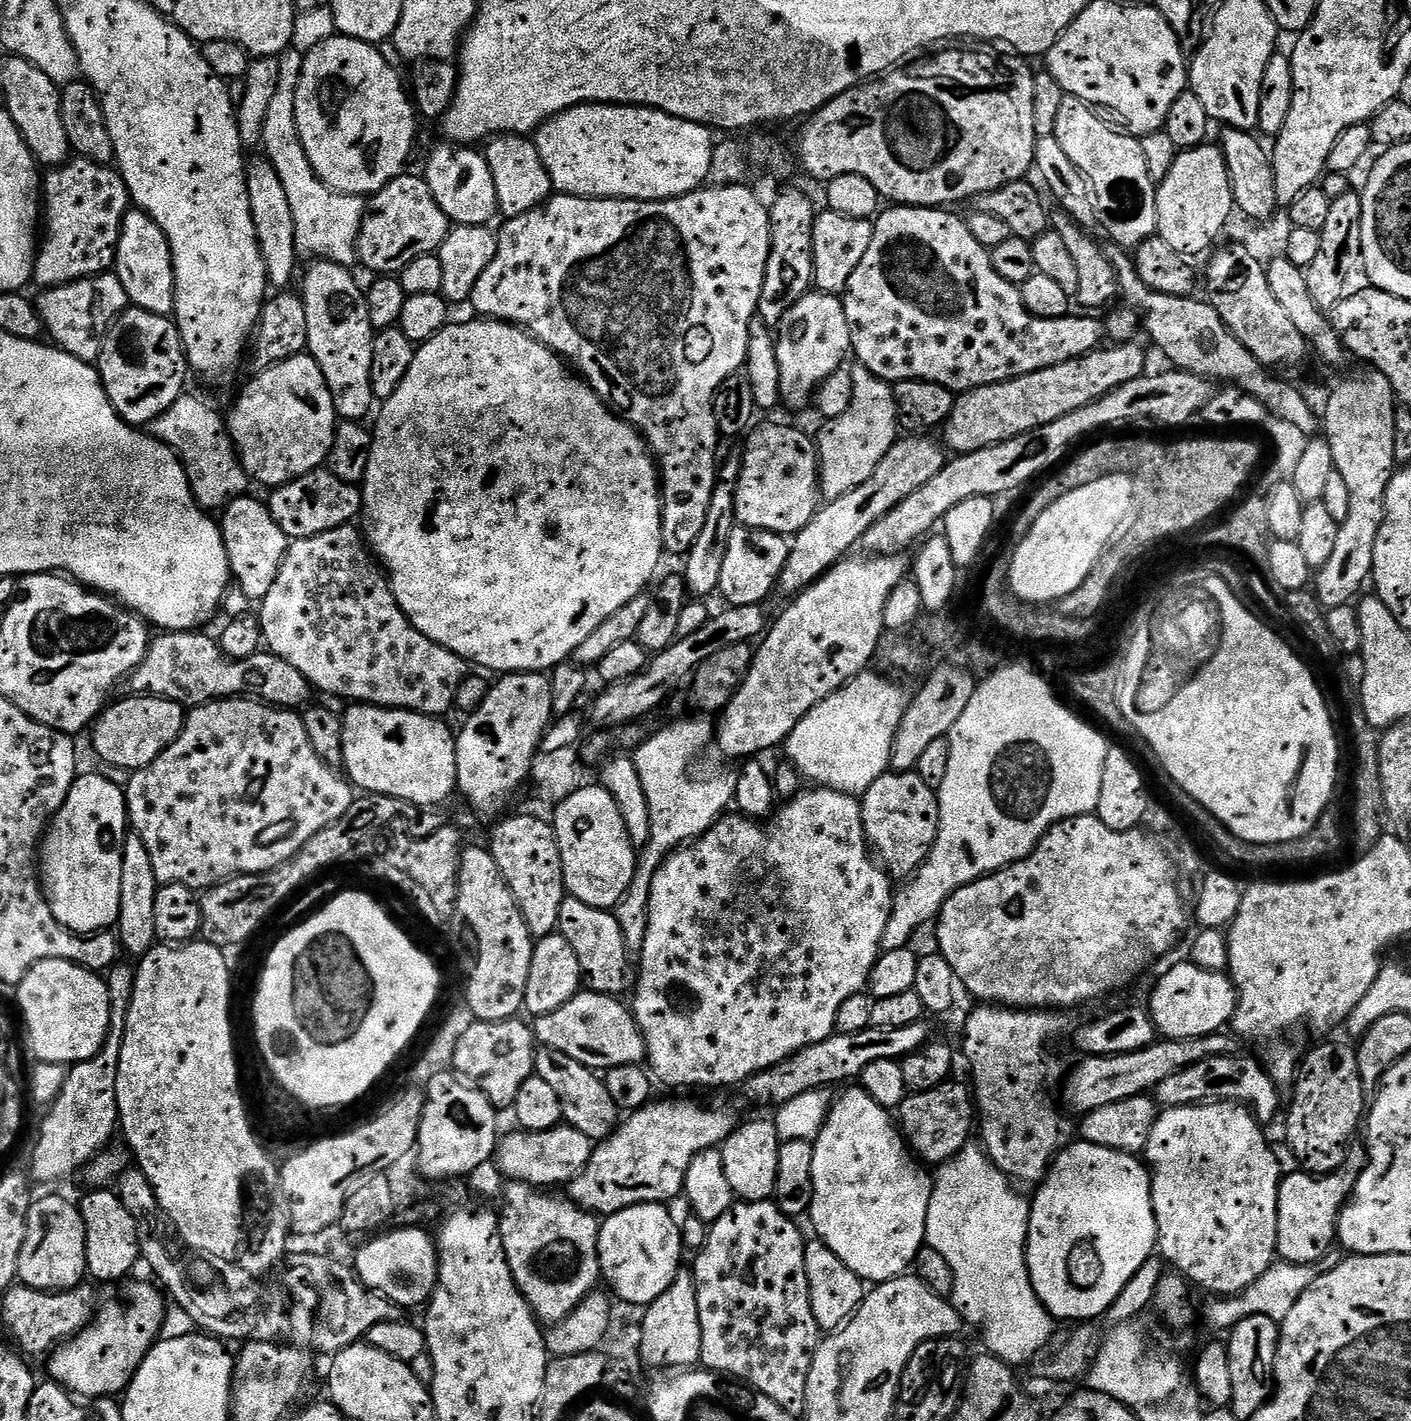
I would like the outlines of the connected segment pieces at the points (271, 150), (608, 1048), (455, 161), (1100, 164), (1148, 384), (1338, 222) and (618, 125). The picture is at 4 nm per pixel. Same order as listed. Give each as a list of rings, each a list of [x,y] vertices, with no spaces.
[[[289,46],[278,57],[278,88],[266,115],[262,141],[263,155],[272,163],[278,178],[282,178],[282,187],[286,189],[286,198],[290,201],[290,214],[294,214],[297,253],[301,257],[308,256],[307,258],[352,266],[357,263],[356,243],[366,200],[365,197],[336,192],[330,186],[326,186],[326,182],[318,178],[318,174],[306,158],[294,110],[298,78],[302,74],[304,58],[305,53],[299,52],[296,46]]]
[[[582,990],[570,1002],[566,1002],[566,1006],[558,1006],[554,1014],[535,1017],[536,1043],[562,1050],[562,1054],[570,1054],[574,1062],[582,1062],[582,1066],[593,1070],[609,1070],[627,1064],[643,1065],[646,1060],[644,1036],[636,1025],[636,1017],[632,1015],[629,1005],[620,1003],[624,1002],[617,997]]]
[[[443,142],[428,156],[428,165],[422,169],[422,175],[430,186],[430,194],[438,206],[447,214],[453,225],[483,224],[489,223],[488,219],[497,215],[496,195],[494,194],[494,178],[490,178],[490,166],[486,158],[475,147],[461,146],[451,142]]]
[[[1065,95],[1058,110],[1054,136],[1058,138],[1058,146],[1066,150],[1066,158],[1070,158],[1070,162],[1074,162],[1074,166],[1078,166],[1081,174],[1088,179],[1096,205],[1096,224],[1108,231],[1105,232],[1107,239],[1125,250],[1132,250],[1143,240],[1156,235],[1158,186],[1150,178],[1150,170],[1146,170],[1146,158],[1142,158],[1139,139],[1123,131],[1115,132],[1095,114],[1077,96]]]
[[[1167,371],[1156,372],[1153,376],[1145,374],[1120,384],[1102,398],[1046,426],[1038,426],[1026,434],[1018,434],[1006,442],[998,442],[982,450],[953,455],[944,468],[938,470],[938,474],[934,474],[930,482],[926,482],[926,486],[918,486],[914,494],[908,495],[863,535],[861,550],[870,556],[894,556],[905,553],[905,549],[916,539],[919,541],[927,537],[935,529],[932,527],[935,524],[937,527],[943,521],[944,515],[954,510],[954,506],[958,506],[958,502],[966,502],[979,496],[997,498],[996,496],[1004,496],[1007,492],[1030,483],[1039,472],[1047,473],[1055,469],[1073,451],[1072,444],[1079,445],[1083,436],[1088,436],[1099,428],[1108,428],[1111,424],[1124,424],[1127,420],[1140,420],[1143,416],[1148,420],[1157,420],[1160,424],[1169,424],[1172,428],[1194,419],[1195,416],[1197,419],[1203,413],[1208,399],[1214,394],[1213,385],[1204,377],[1189,372]]]
[[[1359,191],[1332,196],[1326,226],[1322,226],[1320,237],[1322,247],[1306,269],[1306,286],[1310,286],[1310,298],[1314,298],[1320,308],[1331,310],[1348,295],[1348,279],[1355,274],[1356,268],[1358,272],[1362,264],[1362,198]]]
[[[579,104],[544,121],[534,133],[534,143],[542,158],[542,166],[546,166],[546,170],[552,179],[552,187],[557,193],[602,200],[674,200],[677,196],[685,196],[688,192],[696,191],[705,183],[710,171],[710,160],[714,145],[712,136],[714,136],[713,129],[660,112],[657,108],[635,108],[633,104]]]

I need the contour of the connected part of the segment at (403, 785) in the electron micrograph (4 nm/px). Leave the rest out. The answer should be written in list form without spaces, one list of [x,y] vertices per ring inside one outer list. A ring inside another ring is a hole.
[[[353,703],[342,719],[343,771],[361,793],[405,800],[421,810],[432,810],[451,798],[456,786],[456,736],[435,716]]]

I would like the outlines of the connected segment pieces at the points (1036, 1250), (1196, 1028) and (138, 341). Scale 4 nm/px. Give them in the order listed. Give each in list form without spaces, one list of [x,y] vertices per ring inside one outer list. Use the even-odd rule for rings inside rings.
[[[1073,1142],[1053,1160],[1047,1176],[1044,1177],[1039,1187],[1035,1189],[1035,1192],[1037,1191],[1036,1197],[1033,1195],[1030,1200],[1032,1213],[1028,1223],[1028,1242],[1026,1245],[1028,1250],[1028,1273],[1038,1298],[1044,1303],[1053,1320],[1057,1322],[1063,1322],[1063,1320],[1092,1322],[1095,1321],[1095,1316],[1103,1317],[1115,1299],[1122,1293],[1123,1287],[1130,1282],[1142,1264],[1157,1251],[1158,1237],[1156,1235],[1156,1215],[1152,1205],[1152,1177],[1149,1169],[1141,1161],[1140,1165],[1136,1160],[1139,1159],[1135,1155],[1119,1152],[1106,1146]]]
[[[1176,964],[1156,984],[1152,997],[1146,1001],[1157,1033],[1165,1040],[1202,1038],[1227,1029],[1236,1009],[1236,988],[1232,977],[1222,972],[1202,970],[1197,964]]]
[[[129,306],[110,326],[102,342],[98,371],[114,410],[133,426],[151,425],[185,391],[184,379],[190,376],[175,323],[135,306]]]

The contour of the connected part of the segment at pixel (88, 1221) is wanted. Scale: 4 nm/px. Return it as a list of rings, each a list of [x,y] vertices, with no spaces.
[[[88,1190],[78,1207],[82,1214],[82,1222],[86,1226],[86,1262],[88,1276],[96,1280],[123,1281],[128,1271],[137,1263],[141,1263],[140,1241],[142,1239],[141,1225],[122,1206],[119,1195],[112,1190]]]

